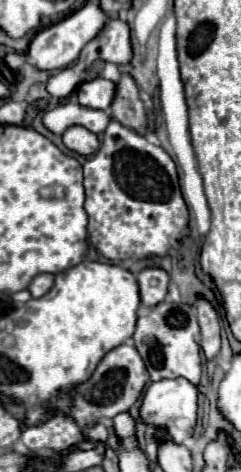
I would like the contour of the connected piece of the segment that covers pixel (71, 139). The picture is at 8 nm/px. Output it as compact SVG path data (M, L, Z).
M81 125L69 127L69 129L63 133L63 143L65 143L71 151L75 151L75 153L79 153L79 155L85 155L85 157L93 155L93 153L99 149L99 139L97 139L97 135L91 133L89 129L81 127Z

